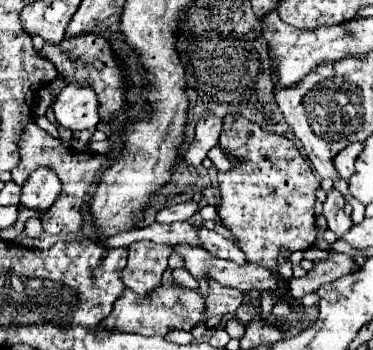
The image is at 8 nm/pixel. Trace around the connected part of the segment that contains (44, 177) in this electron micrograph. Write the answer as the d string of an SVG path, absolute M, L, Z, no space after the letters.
M36 169L22 185L20 205L44 213L52 207L52 203L60 195L60 187L62 185L52 169Z

